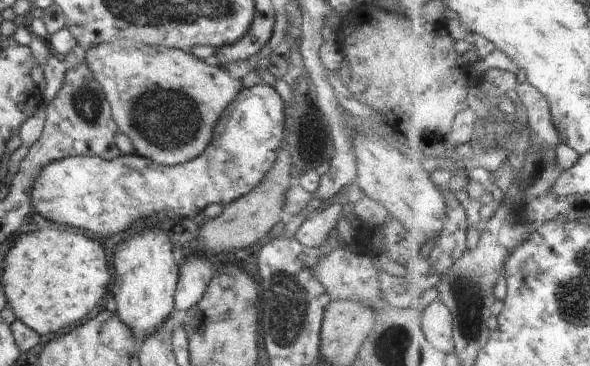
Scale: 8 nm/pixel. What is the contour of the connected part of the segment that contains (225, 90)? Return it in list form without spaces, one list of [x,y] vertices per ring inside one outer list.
[[[116,40],[94,45],[86,51],[84,62],[101,85],[111,107],[111,116],[117,125],[117,131],[130,140],[135,154],[168,167],[185,164],[202,155],[214,137],[216,122],[219,122],[223,111],[228,109],[242,90],[240,80],[232,78],[226,68],[210,66],[176,48]]]

